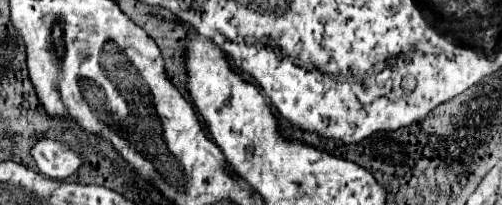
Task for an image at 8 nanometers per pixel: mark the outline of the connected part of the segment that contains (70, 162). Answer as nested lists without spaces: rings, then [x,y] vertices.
[[[43,137],[31,147],[31,155],[39,167],[39,171],[51,179],[64,180],[71,177],[81,165],[83,155],[63,141]]]

